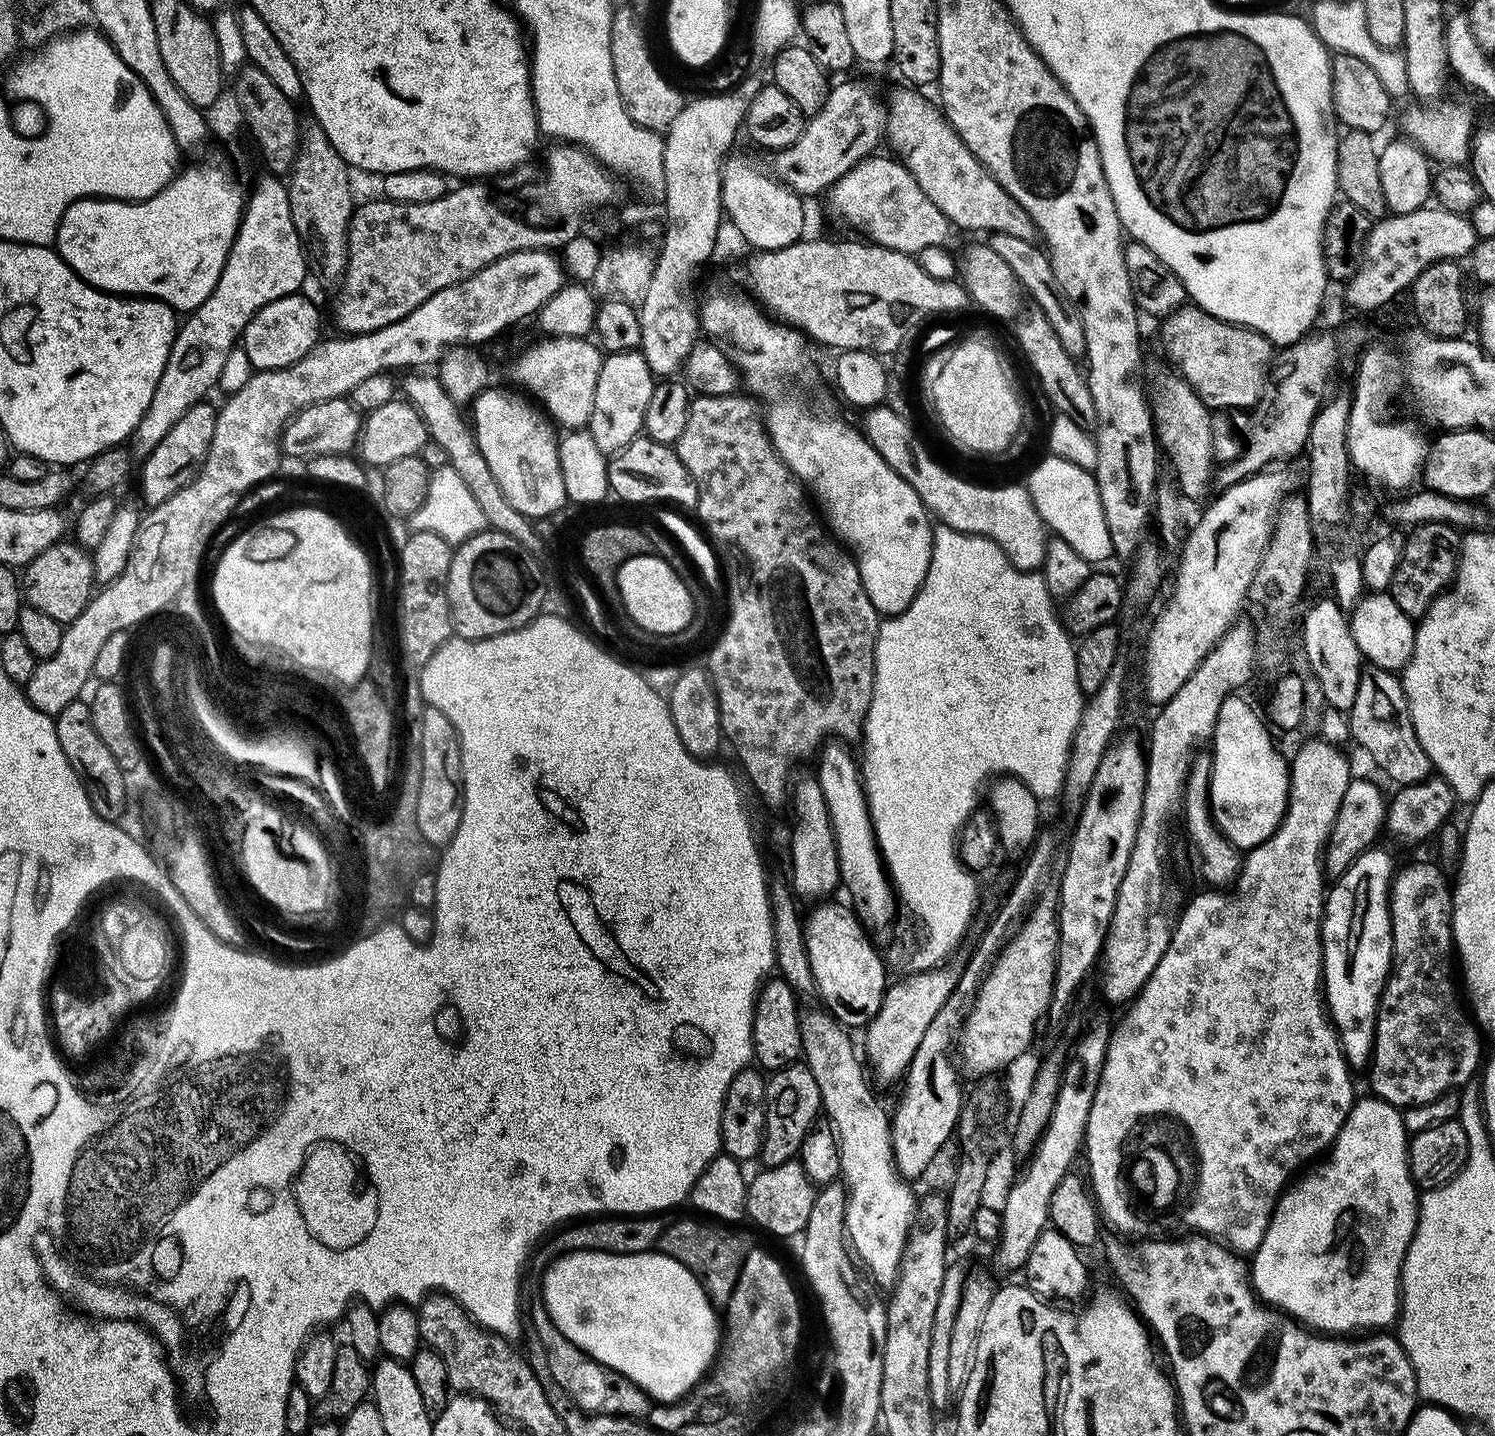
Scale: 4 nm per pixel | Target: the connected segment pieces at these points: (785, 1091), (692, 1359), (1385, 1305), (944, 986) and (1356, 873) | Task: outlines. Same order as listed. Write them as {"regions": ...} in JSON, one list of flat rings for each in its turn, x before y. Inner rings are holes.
{"regions":[[[797,1062,771,1073,766,1080,767,1104,764,1106,766,1122,764,1123,764,1141,760,1147,759,1163,764,1168,777,1168,793,1159,799,1153,806,1134,817,1123,821,1111,818,1082,810,1074,807,1064]],[[658,1251,638,1253,638,1286,634,1286,632,1308,634,1318,586,1318,586,1312,590,1310,586,1310,584,1306,572,1306,572,1302,582,1302,582,1298,578,1294,576,1298,572,1298,574,1288,568,1282,568,1278,572,1280,572,1276,568,1274,542,1274,542,1299,554,1326,558,1326,558,1330,562,1330,562,1334,566,1334,566,1338,570,1338,570,1342,574,1342,574,1346,581,1348,590,1359,621,1372,625,1378,643,1388,653,1401,676,1402,687,1397,709,1375,722,1348,722,1332,720,1336,720,1324,716,1321,717,1309,708,1299,706,1290,696,1275,670,1254,664,1253,663,1256],[556,1288,560,1290,560,1294,552,1294,552,1290]],[[1371,1094,1365,1095,1366,1098,1357,1099,1356,1103,1353,1104,1352,1109,1350,1110,1350,1114,1346,1118,1346,1122,1342,1126,1342,1130,1336,1135,1336,1141,1332,1143,1332,1147,1330,1151,1327,1153,1328,1160,1321,1159,1313,1172,1305,1171,1300,1181,1297,1182,1296,1185,1293,1183,1291,1186,1285,1187,1284,1191,1280,1194,1280,1199,1276,1202,1276,1209,1272,1211,1272,1217,1270,1218,1270,1222,1268,1223,1268,1229,1266,1230,1266,1234,1262,1237,1260,1241,1255,1245,1256,1253,1253,1254,1252,1260,1250,1259,1250,1283,1259,1299,1263,1301,1265,1305,1271,1306,1273,1309,1279,1310,1289,1316,1292,1317,1293,1320,1303,1324,1306,1326,1306,1318,1300,1319,1300,1314,1328,1314,1328,1326,1332,1326,1332,1334,1356,1334,1361,1330,1384,1330,1389,1326,1387,1324,1395,1325,1398,1320,1398,1313,1400,1310,1400,1305,1402,1303,1402,1297,1400,1294,1400,1270,1404,1267,1404,1256,1408,1253,1408,1247,1410,1246,1410,1242,1414,1238,1414,1234,1416,1233,1416,1226,1410,1226,1410,1218,1418,1218,1418,1212,1410,1212,1410,1208,1406,1208,1406,1210,1400,1210,1400,1204,1404,1206,1404,1202,1406,1200,1418,1200,1418,1185,1415,1180,1412,1178,1412,1172,1408,1169,1408,1142,1410,1139,1409,1132,1404,1128,1404,1117,1402,1115,1401,1109,1395,1108,1390,1102,1386,1102,1385,1100,1381,1100,1378,1096,1373,1096]],[[957,951,943,964,910,972,910,975,898,982,889,983,884,989,882,1002,875,1005,873,1012,876,1013,864,1032,864,1048,862,1044,862,1052,873,1077,876,1075,882,1083,888,1084,891,1080,899,1081,907,1073,914,1054,918,1054,918,1045,926,1035,926,1029,929,1028,930,1022,934,1022,934,1014,942,1010,946,999,953,993,962,976,962,970,968,964,968,958,967,951]],[[1373,846,1350,865,1331,885,1326,896,1324,919,1320,925,1320,945,1324,959,1322,995,1326,1005,1326,1015,1340,1038,1344,1058,1353,1069,1367,1069,1376,1043,1376,1011,1380,996,1388,982,1392,970,1392,919,1388,913,1388,889,1392,886,1394,867,1392,856,1381,846]]]}

